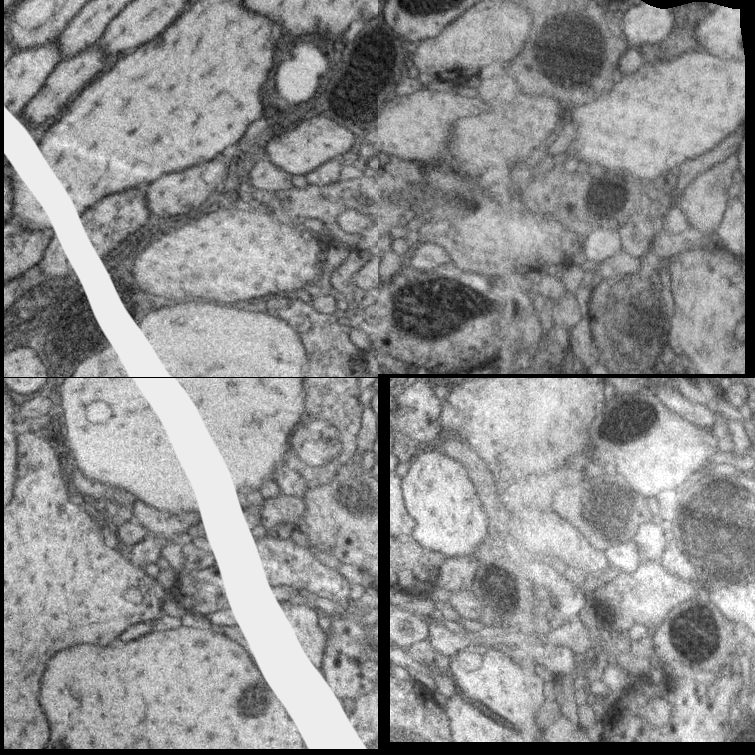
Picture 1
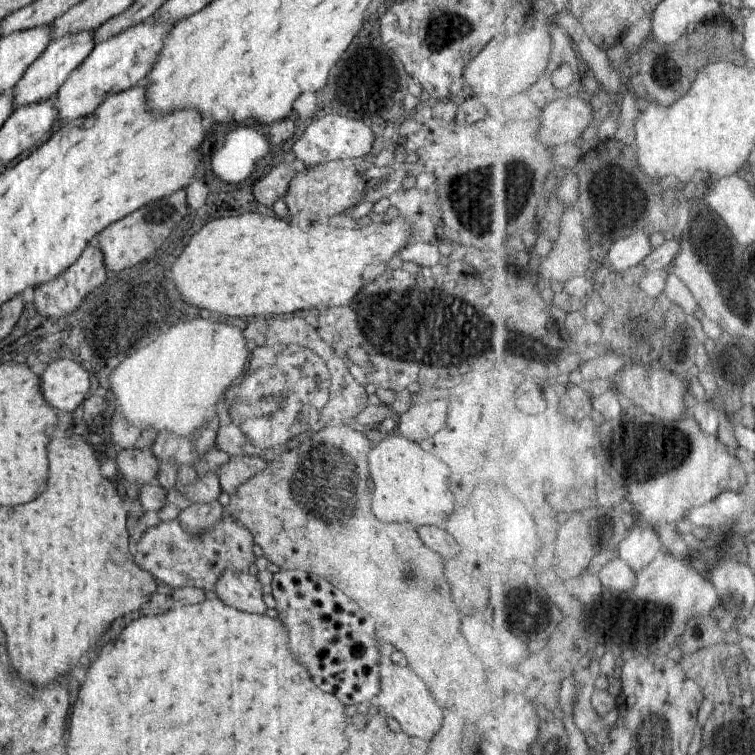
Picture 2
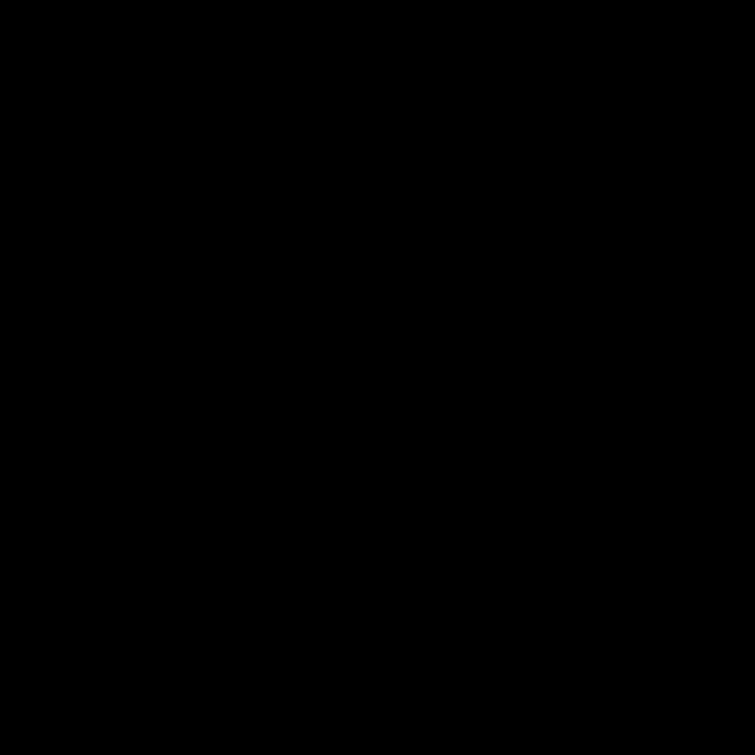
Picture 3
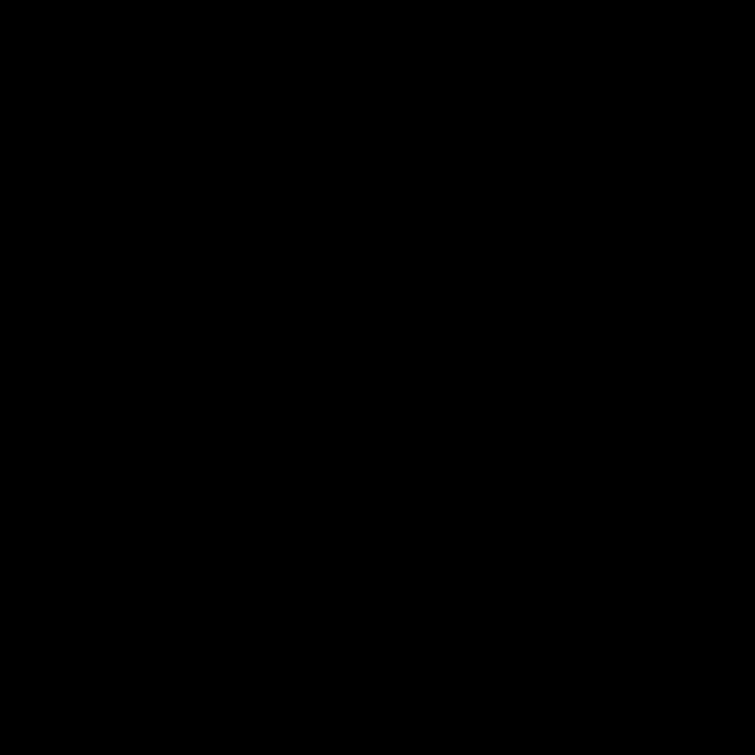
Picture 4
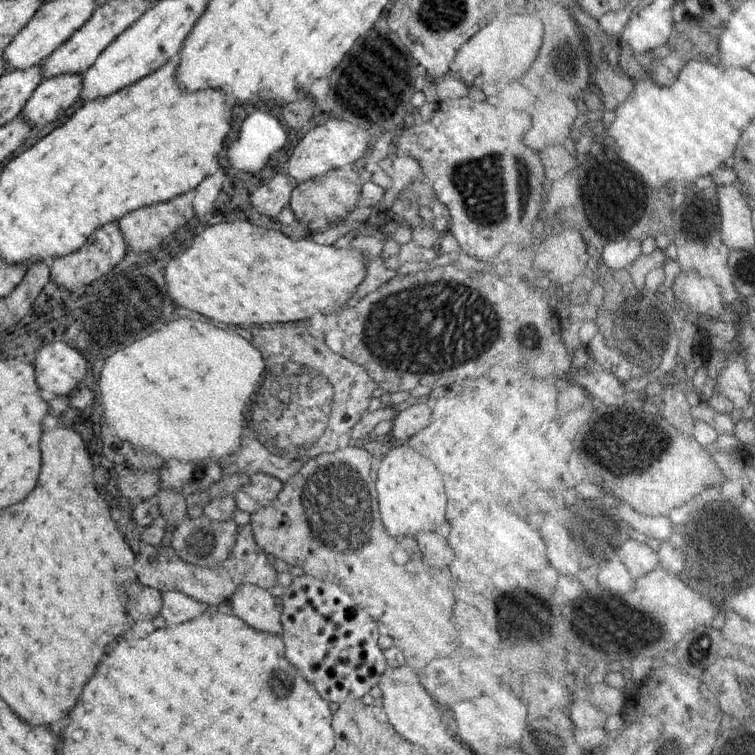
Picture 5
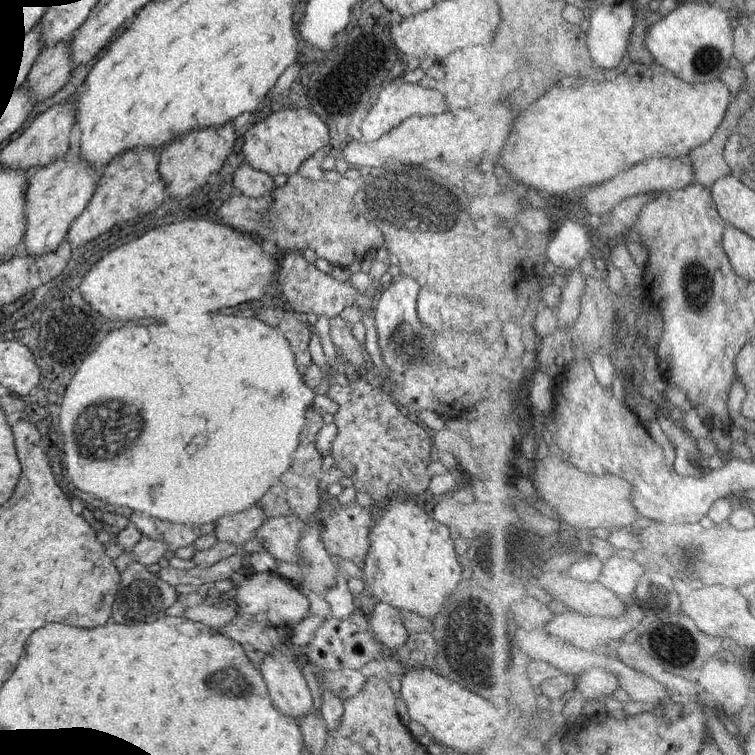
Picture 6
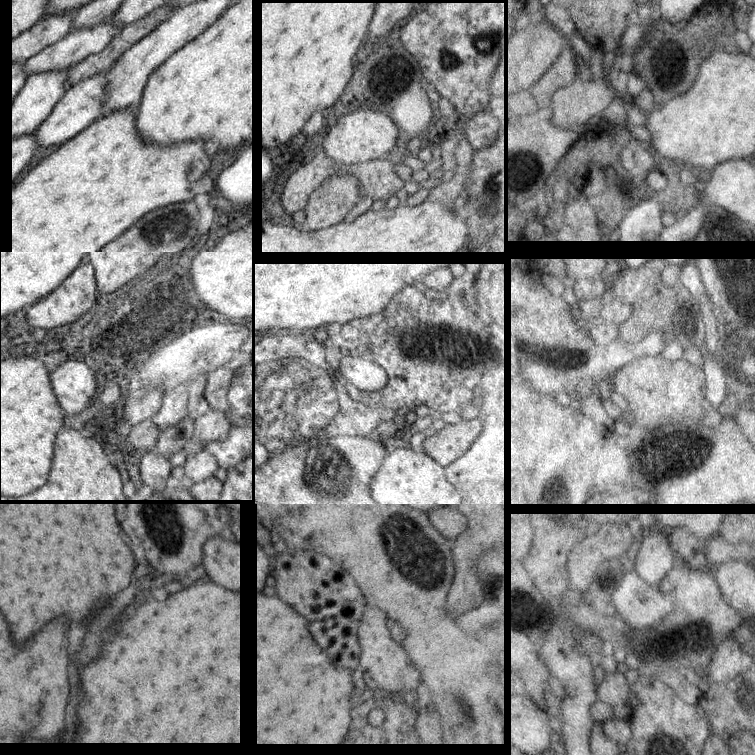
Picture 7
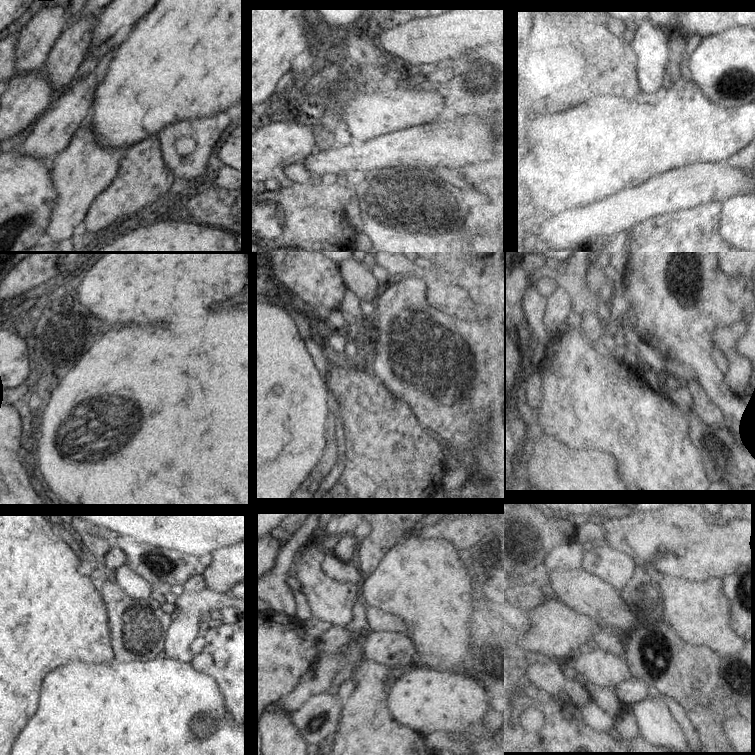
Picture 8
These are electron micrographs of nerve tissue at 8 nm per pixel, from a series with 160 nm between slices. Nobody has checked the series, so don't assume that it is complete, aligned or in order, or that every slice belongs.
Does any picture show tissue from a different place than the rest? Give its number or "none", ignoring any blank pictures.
none

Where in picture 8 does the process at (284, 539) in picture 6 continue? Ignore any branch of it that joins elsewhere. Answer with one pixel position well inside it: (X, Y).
(331, 601)

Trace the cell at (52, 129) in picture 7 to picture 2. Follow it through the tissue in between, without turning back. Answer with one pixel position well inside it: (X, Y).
(121, 62)

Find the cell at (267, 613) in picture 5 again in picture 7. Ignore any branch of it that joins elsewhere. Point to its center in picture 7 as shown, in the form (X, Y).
(225, 561)

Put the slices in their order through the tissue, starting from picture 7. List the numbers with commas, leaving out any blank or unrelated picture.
7, 2, 5, 1, 6, 8

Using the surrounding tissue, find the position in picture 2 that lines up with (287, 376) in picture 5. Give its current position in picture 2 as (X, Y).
(278, 367)

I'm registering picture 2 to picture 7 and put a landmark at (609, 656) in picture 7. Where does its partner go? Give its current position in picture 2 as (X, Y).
(600, 638)

